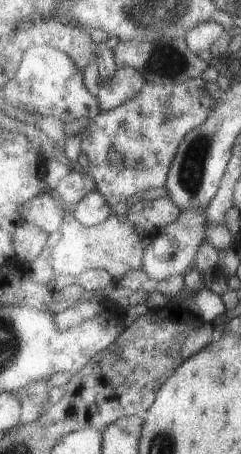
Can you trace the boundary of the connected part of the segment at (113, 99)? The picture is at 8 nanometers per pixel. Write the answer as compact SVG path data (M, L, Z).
M134 67L118 68L113 79L98 84L99 109L109 112L119 104L126 103L141 93L146 83L146 77Z

